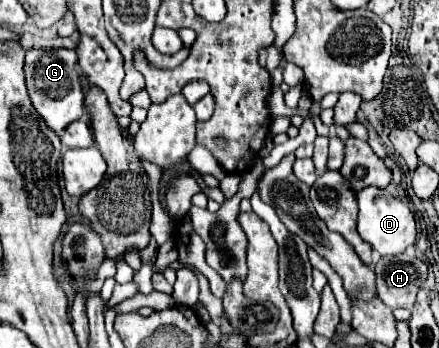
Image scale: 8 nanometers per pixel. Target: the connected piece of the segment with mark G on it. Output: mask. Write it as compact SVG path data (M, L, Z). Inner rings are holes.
M27 49L25 79L31 103L55 133L61 133L69 123L81 119L85 113L85 95L79 77L77 53L73 49Z

